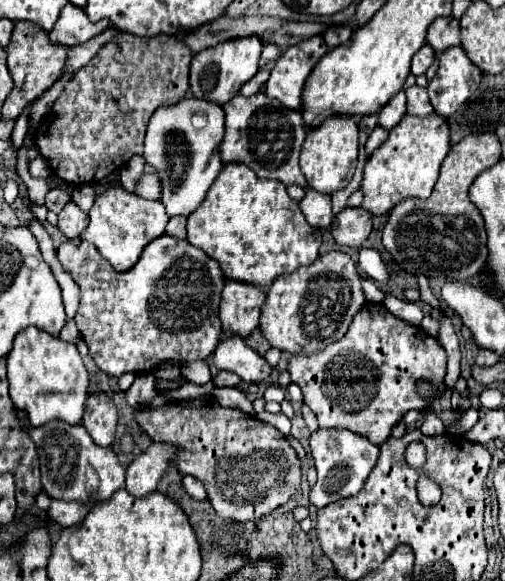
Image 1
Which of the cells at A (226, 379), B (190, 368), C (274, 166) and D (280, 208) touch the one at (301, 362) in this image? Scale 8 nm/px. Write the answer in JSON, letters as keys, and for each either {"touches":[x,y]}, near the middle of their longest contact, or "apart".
{"A":"apart","B":"apart","C":"apart","D":"apart"}

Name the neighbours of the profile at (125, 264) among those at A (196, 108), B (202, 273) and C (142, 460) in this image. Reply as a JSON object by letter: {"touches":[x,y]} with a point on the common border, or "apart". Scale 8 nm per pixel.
{"A":{"touches":[164,208]},"B":{"touches":[110,263]},"C":"apart"}

